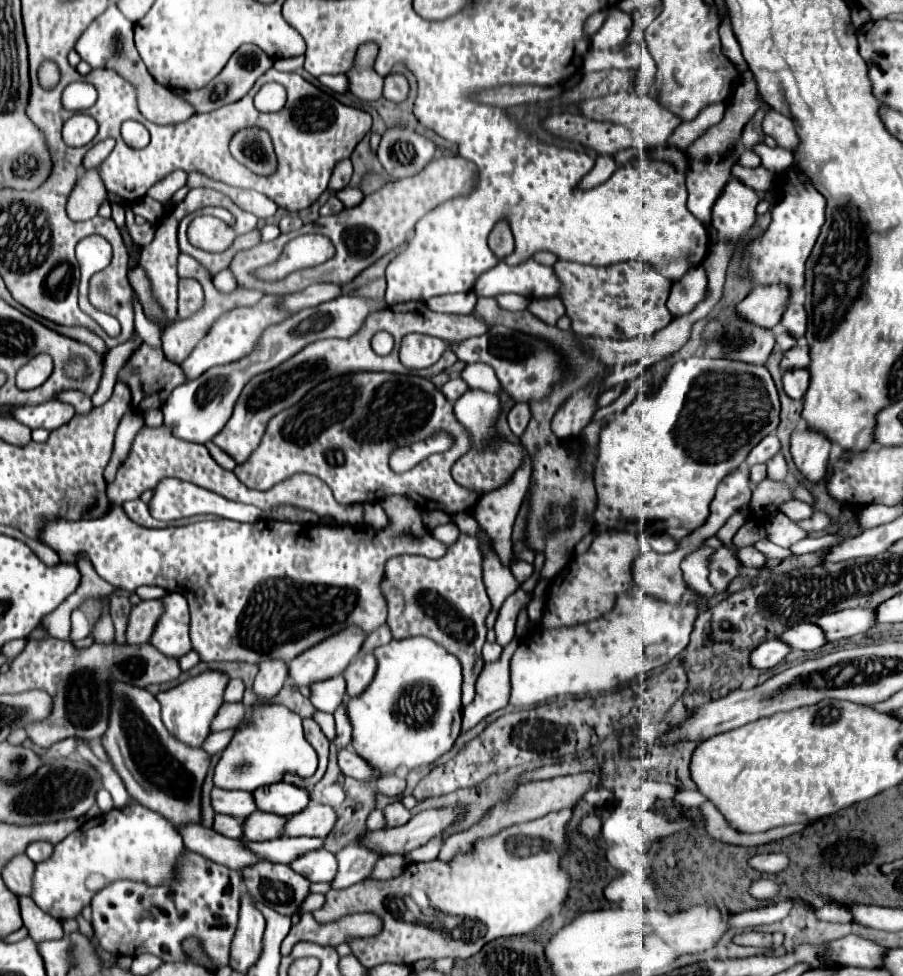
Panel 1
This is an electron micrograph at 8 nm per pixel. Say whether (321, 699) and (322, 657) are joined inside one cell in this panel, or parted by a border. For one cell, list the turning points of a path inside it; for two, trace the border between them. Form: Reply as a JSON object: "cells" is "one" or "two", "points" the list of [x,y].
{"cells":"two","points":[[309,686],[313,684],[313,682],[330,680],[331,678],[343,674]]}

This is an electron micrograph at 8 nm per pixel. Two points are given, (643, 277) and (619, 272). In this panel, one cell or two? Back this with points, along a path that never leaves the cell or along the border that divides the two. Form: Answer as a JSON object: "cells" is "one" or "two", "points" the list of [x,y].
{"cells":"one","points":[[631,273]]}

